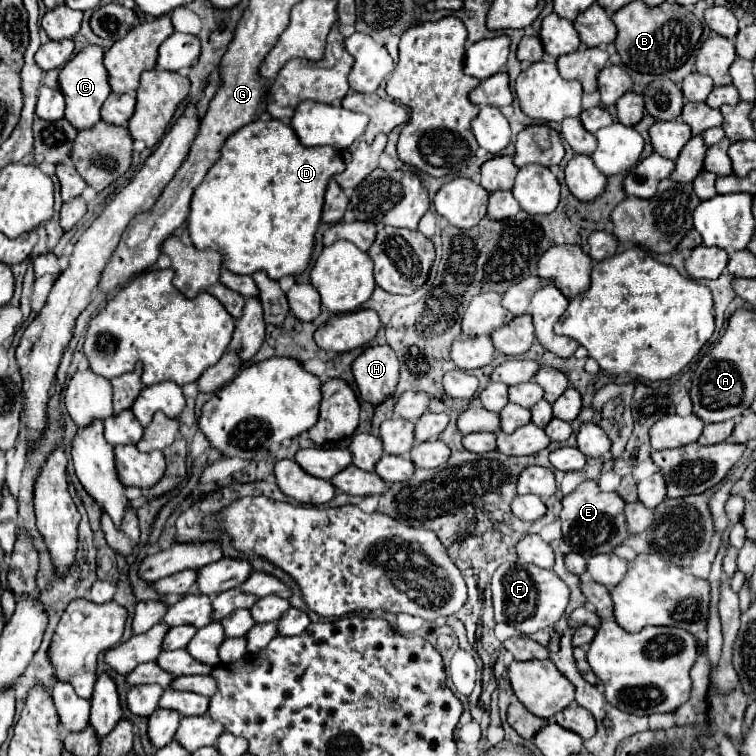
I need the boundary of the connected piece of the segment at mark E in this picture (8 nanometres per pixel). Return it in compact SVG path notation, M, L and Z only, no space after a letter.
M587 480L579 484L571 494L563 496L561 504L563 504L563 510L559 514L559 520L561 520L563 540L571 546L573 552L581 556L603 554L603 552L609 554L613 552L615 546L627 540L627 524L623 514L625 502L619 498L619 494L601 492L593 480Z

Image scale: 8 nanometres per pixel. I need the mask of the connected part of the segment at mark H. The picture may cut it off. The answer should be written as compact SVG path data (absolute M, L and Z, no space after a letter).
M369 346L353 360L351 366L365 402L379 404L395 392L399 380L399 360L391 346Z

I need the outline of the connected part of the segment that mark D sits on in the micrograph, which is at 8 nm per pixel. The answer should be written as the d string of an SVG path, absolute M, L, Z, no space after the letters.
M255 120L251 126L237 130L231 140L223 144L221 160L211 166L207 178L195 190L189 214L189 234L193 246L199 250L213 248L221 254L223 266L235 274L253 274L265 270L269 278L295 276L303 272L311 260L317 224L321 222L323 196L329 180L343 172L345 164L339 150L331 146L305 148L295 130L281 120Z

